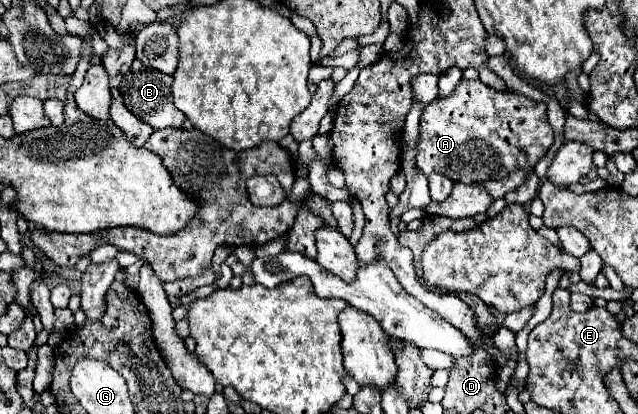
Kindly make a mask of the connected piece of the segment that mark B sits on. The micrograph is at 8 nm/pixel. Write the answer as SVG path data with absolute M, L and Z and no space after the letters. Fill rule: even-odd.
M134 59L130 71L120 81L120 93L124 97L124 105L144 123L148 123L152 129L164 129L164 127L182 127L186 121L186 115L178 111L172 103L172 77L164 75L156 69L144 67L138 59Z

